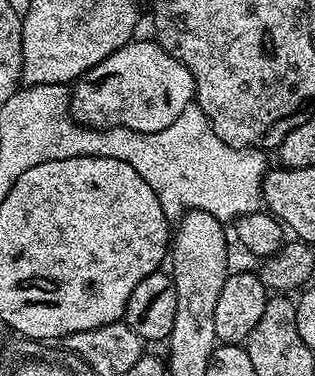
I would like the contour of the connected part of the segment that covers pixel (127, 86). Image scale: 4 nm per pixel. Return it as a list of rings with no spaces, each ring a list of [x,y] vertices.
[[[133,40],[106,56],[102,64],[90,68],[82,77],[76,79],[70,90],[70,109],[73,118],[81,126],[91,126],[93,130],[109,130],[117,126],[149,134],[170,128],[170,124],[174,124],[174,120],[182,116],[187,106],[193,105],[195,97],[194,76],[190,68],[186,68],[186,64],[174,60],[174,56],[170,56],[170,52],[166,52],[155,40]]]

